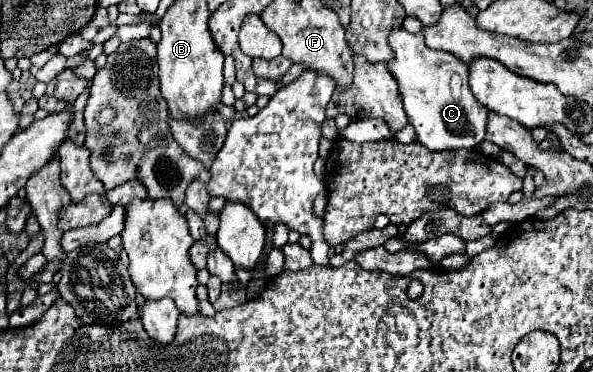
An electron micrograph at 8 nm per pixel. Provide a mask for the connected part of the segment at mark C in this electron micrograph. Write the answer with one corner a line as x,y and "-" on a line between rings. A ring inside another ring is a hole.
403,26
391,30
387,40
393,50
387,68
397,80
405,114
417,132
417,140
433,152
479,146
485,140
489,110
471,94
467,64
449,52
427,48
423,34
411,34

